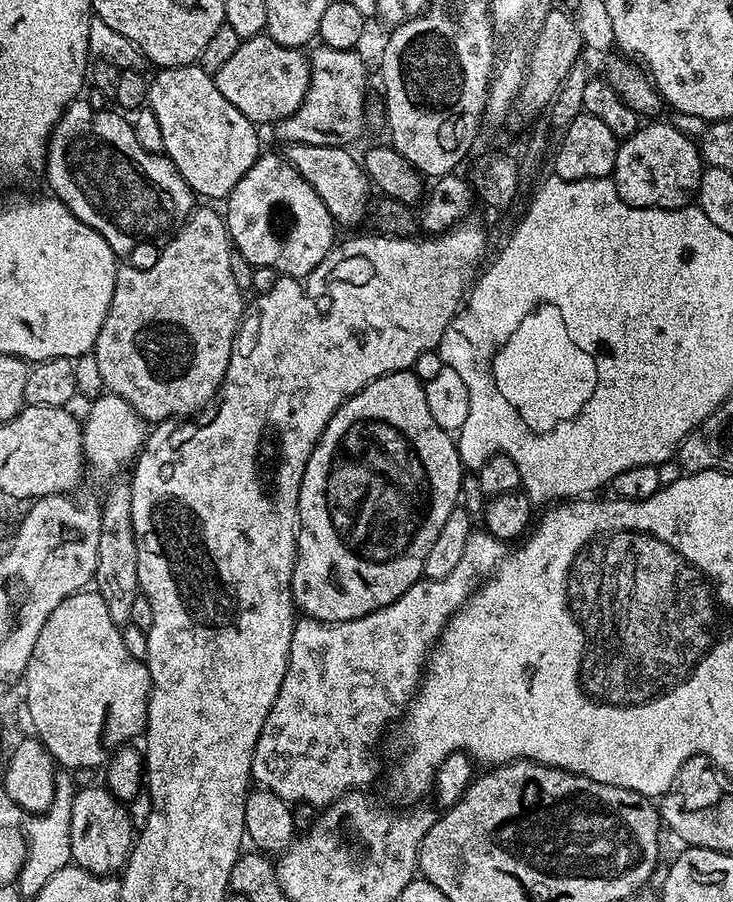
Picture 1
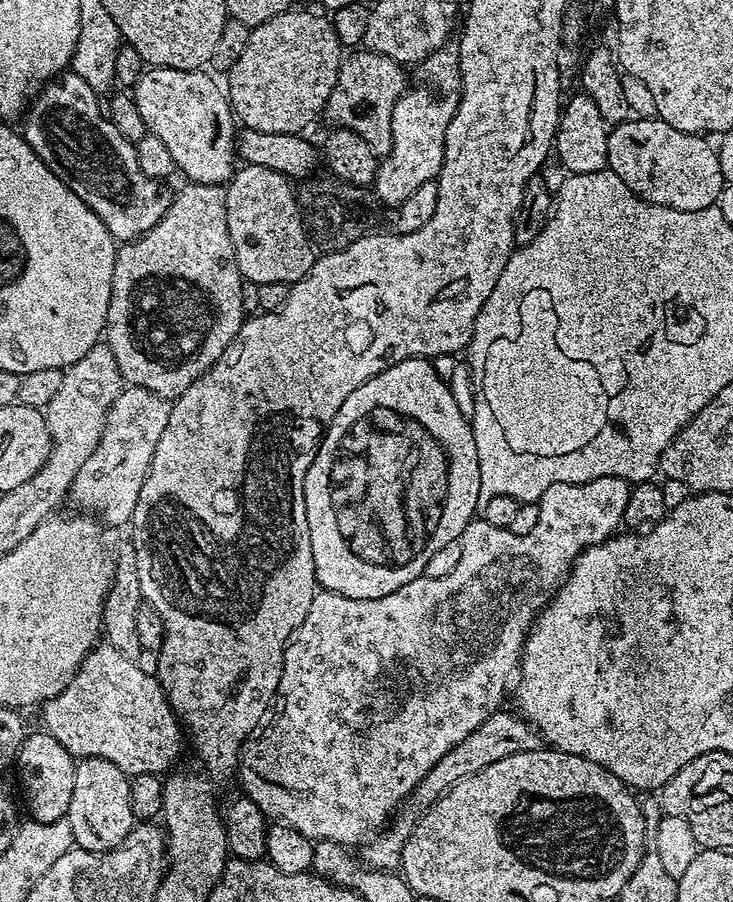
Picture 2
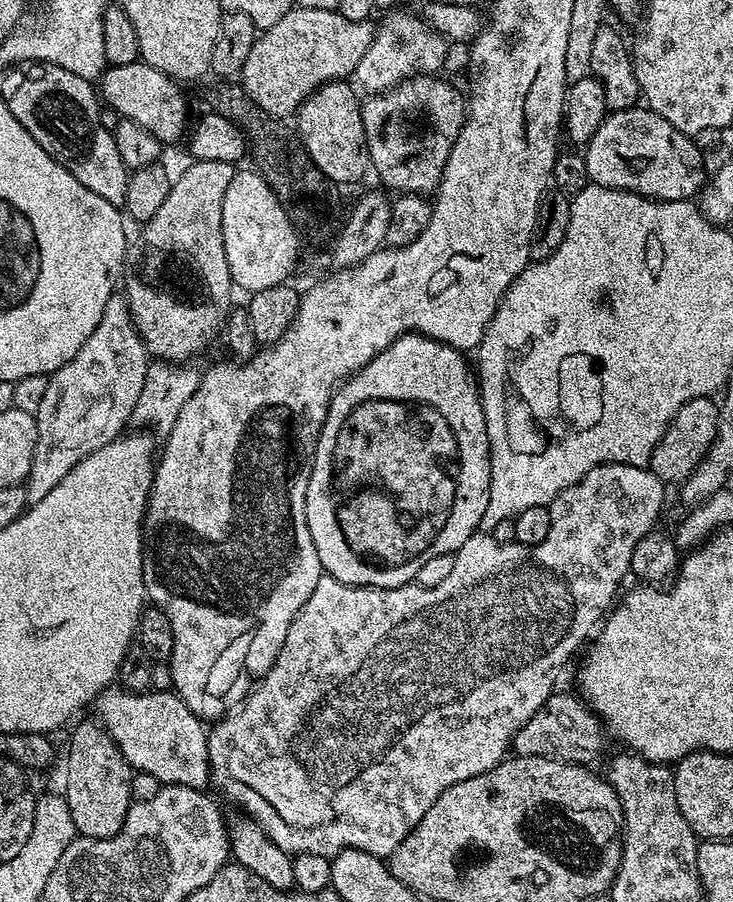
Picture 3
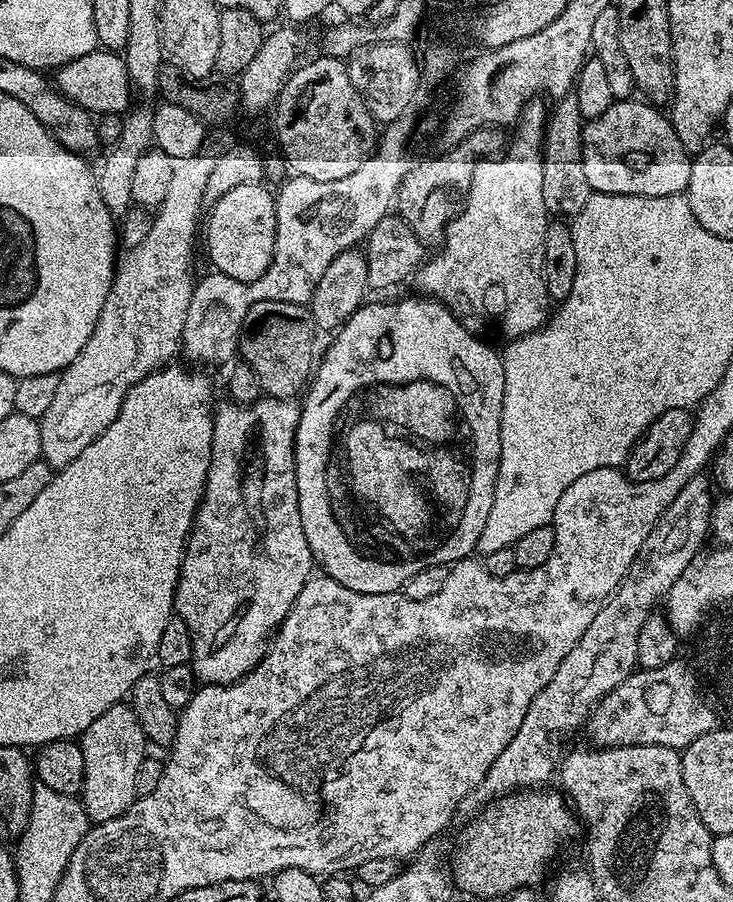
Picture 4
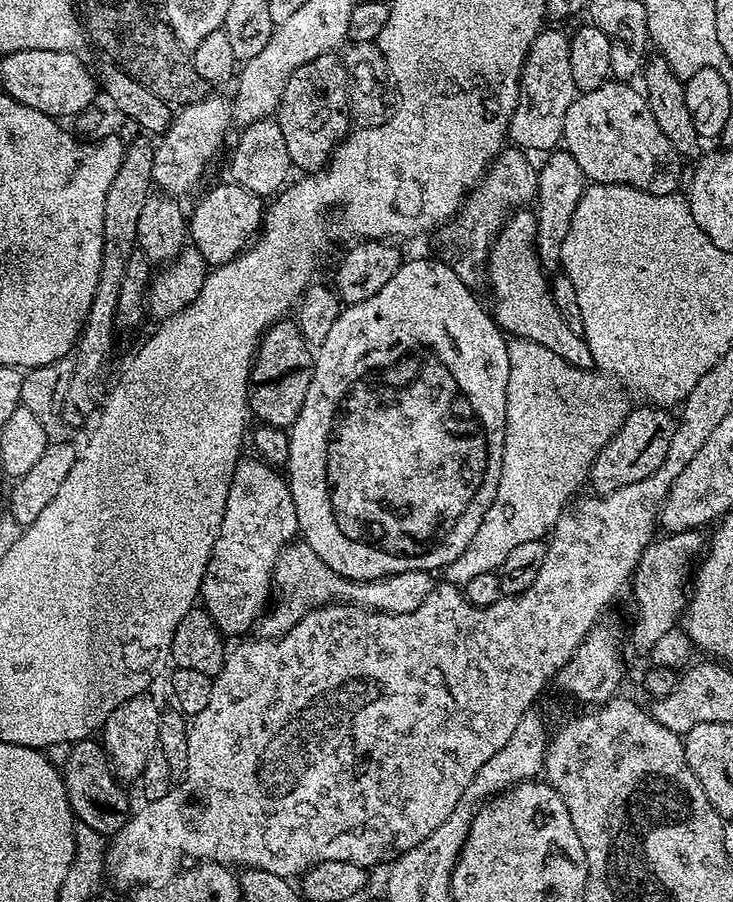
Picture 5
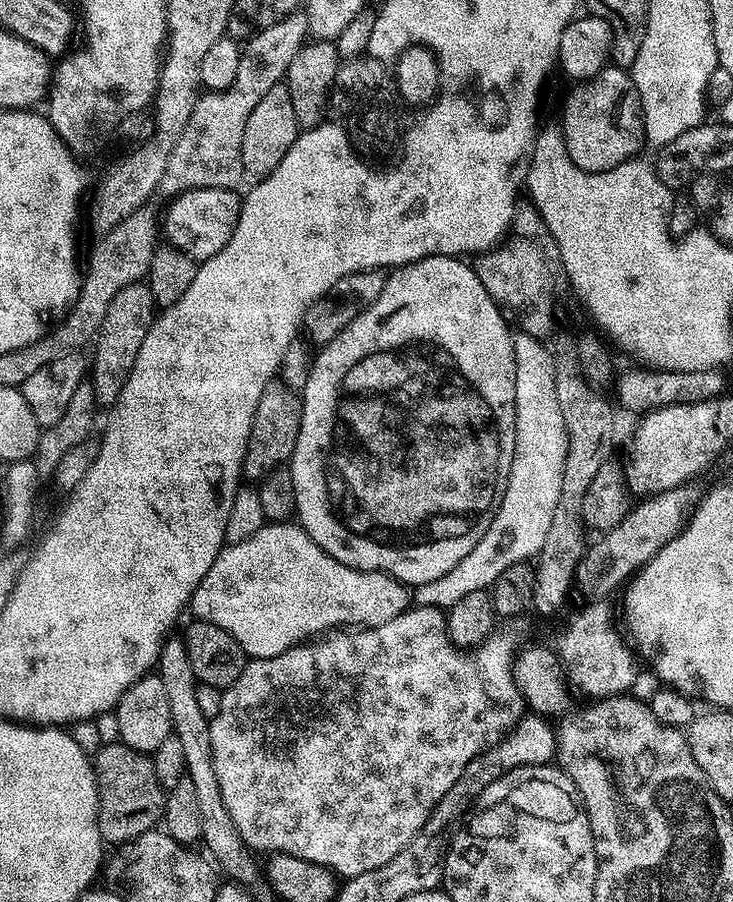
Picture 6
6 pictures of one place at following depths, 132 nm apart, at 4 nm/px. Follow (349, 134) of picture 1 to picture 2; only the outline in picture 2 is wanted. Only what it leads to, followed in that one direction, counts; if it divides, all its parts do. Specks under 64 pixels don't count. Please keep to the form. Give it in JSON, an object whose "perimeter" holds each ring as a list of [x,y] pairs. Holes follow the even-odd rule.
{"perimeter":[[[367,50],[353,52],[356,52],[353,56],[345,55],[340,61],[340,73],[323,115],[328,116],[332,126],[349,128],[354,134],[361,136],[377,157],[383,158],[392,148],[394,106],[406,87],[404,81],[406,68],[397,60],[377,52]]]}

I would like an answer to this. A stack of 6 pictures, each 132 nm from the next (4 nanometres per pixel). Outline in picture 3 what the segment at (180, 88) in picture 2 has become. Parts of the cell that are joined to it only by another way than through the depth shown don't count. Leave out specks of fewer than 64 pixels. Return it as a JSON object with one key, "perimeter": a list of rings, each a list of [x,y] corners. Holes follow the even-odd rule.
{"perimeter":[[[143,62],[130,66],[111,66],[98,84],[98,92],[105,105],[113,107],[121,117],[132,119],[150,130],[164,146],[174,143],[180,135],[183,137],[189,127],[188,100],[180,88],[183,87],[171,76]]]}

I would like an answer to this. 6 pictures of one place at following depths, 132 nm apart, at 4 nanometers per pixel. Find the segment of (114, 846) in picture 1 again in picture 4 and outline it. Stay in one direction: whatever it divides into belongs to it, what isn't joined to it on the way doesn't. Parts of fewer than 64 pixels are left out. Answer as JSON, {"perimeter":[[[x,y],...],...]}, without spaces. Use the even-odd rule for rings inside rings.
{"perimeter":[[[121,702],[110,706],[106,714],[98,714],[90,726],[80,733],[78,743],[82,750],[84,763],[84,786],[82,789],[82,803],[89,821],[93,825],[105,824],[114,818],[123,816],[124,811],[138,799],[134,781],[138,778],[138,766],[142,766],[146,755],[146,737],[142,730],[142,722],[138,722],[138,714],[134,714],[131,703]]]}

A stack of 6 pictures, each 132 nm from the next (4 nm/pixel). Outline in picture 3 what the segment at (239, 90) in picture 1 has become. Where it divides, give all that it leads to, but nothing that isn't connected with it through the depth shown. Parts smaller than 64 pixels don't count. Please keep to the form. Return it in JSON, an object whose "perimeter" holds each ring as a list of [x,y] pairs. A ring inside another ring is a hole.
{"perimeter":[[[293,6],[286,15],[278,18],[278,22],[274,22],[274,26],[263,29],[254,46],[250,46],[250,55],[238,73],[242,87],[257,106],[266,110],[266,114],[277,118],[291,117],[323,84],[332,80],[343,81],[355,73],[358,62],[362,62],[366,50],[370,50],[370,42],[374,42],[376,37],[377,25],[372,23],[371,19],[351,20],[339,10],[310,10]]]}

